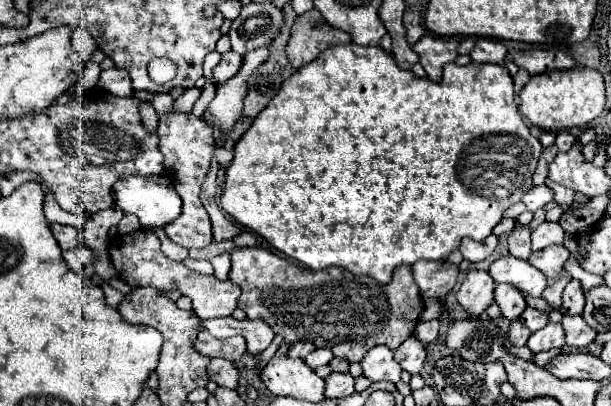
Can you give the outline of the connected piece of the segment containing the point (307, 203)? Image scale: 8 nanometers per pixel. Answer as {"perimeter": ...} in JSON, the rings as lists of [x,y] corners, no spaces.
{"perimeter":[[[356,43],[334,45],[288,77],[282,83],[276,99],[268,103],[262,115],[256,117],[256,123],[252,123],[252,129],[248,129],[244,139],[238,141],[234,159],[226,171],[226,185],[220,201],[222,209],[240,225],[256,231],[278,251],[300,261],[312,271],[338,265],[354,275],[366,275],[378,283],[388,283],[392,271],[400,265],[412,265],[420,259],[446,259],[454,249],[458,249],[462,237],[484,241],[492,233],[494,225],[500,223],[504,209],[518,203],[532,189],[532,175],[536,171],[540,151],[540,141],[530,133],[528,125],[518,113],[512,77],[506,67],[494,63],[468,63],[460,67],[456,63],[448,63],[444,67],[442,79],[434,83],[426,77],[416,77],[412,71],[402,71],[392,55],[382,47],[362,47]]]}

